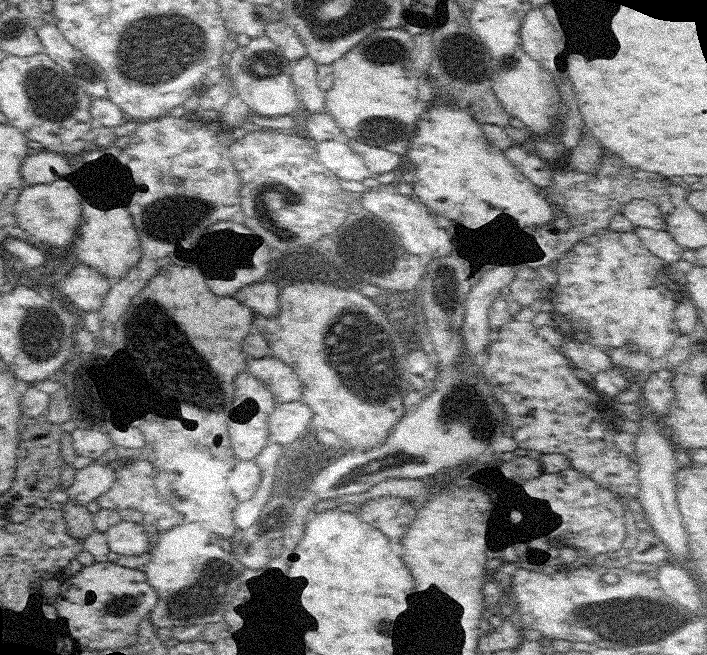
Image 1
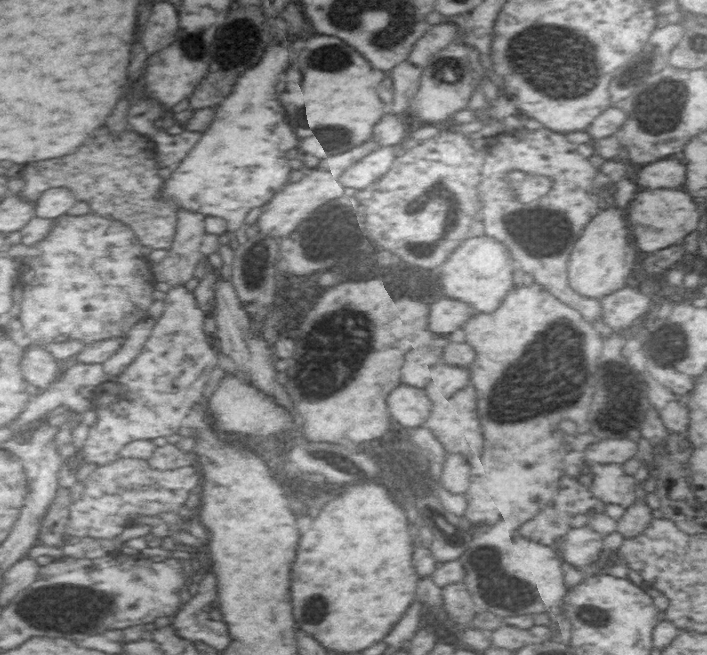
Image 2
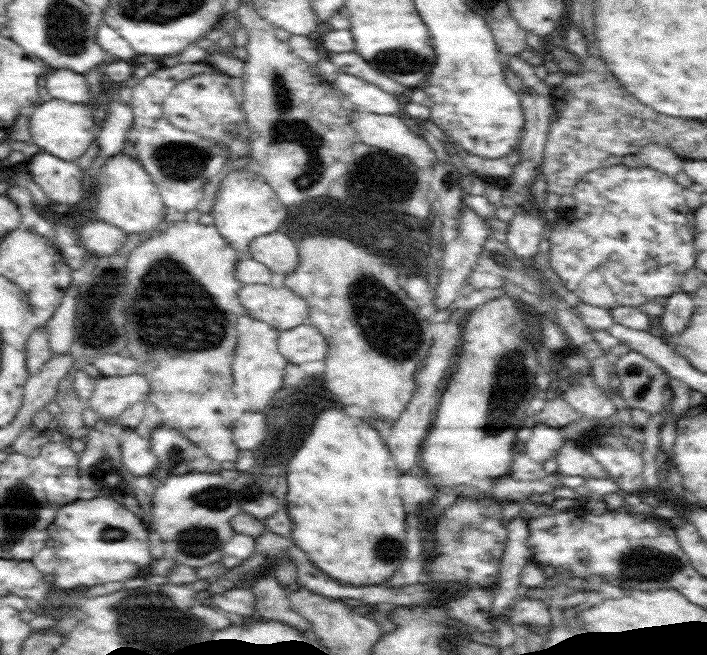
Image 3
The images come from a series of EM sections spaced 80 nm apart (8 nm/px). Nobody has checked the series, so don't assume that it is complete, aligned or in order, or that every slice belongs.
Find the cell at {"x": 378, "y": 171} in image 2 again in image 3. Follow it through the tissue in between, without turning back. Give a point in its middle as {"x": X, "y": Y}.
{"x": 368, "y": 98}

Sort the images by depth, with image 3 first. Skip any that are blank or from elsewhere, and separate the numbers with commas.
3, 2, 1

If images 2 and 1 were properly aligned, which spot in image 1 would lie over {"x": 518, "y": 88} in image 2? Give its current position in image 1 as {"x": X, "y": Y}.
{"x": 193, "y": 77}

